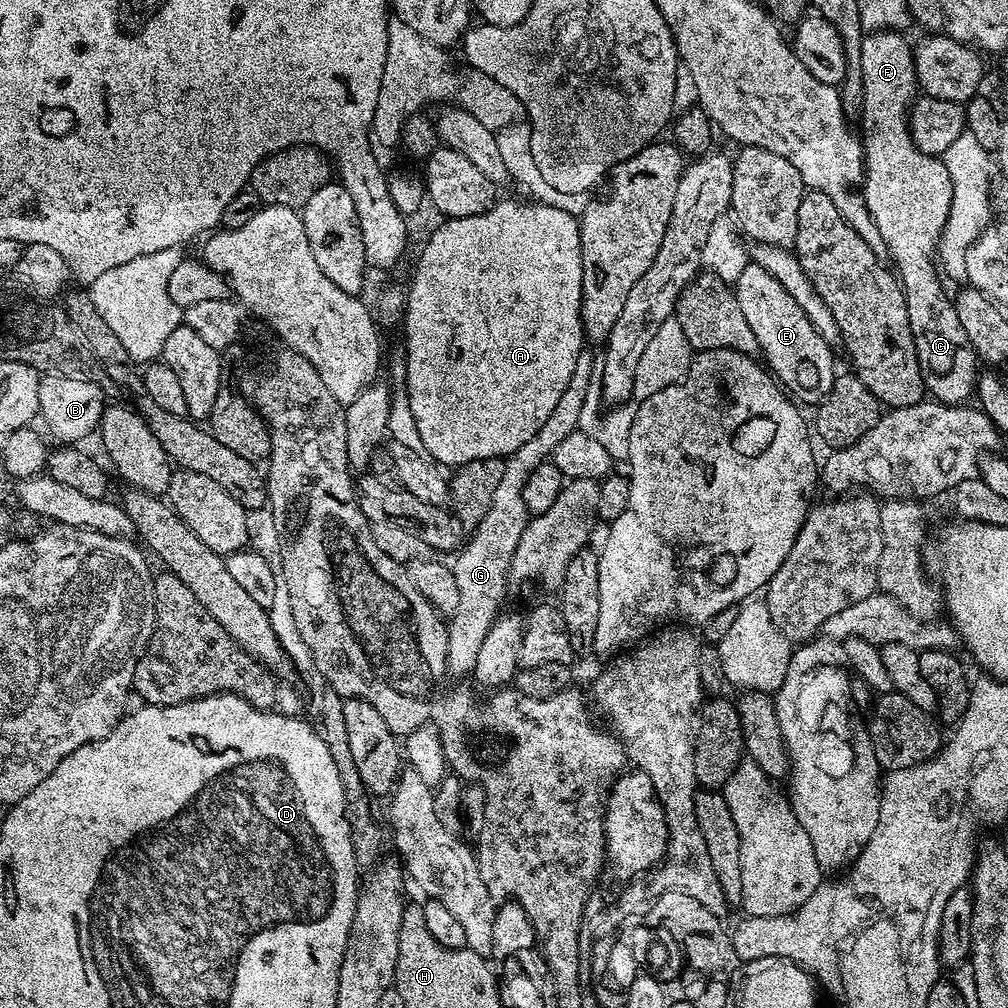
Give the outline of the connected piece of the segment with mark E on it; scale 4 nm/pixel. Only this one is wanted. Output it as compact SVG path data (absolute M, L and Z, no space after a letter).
M749 262L734 283L738 306L746 314L746 322L756 339L756 347L762 353L767 367L777 381L797 401L805 400L811 406L819 405L830 394L838 375L832 348L824 336L812 325L804 308L795 300L793 293L760 264Z

